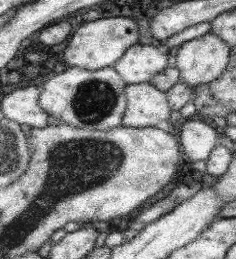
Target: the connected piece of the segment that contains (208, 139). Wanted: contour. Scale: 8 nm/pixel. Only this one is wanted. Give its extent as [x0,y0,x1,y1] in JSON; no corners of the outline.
[181,120,217,161]

